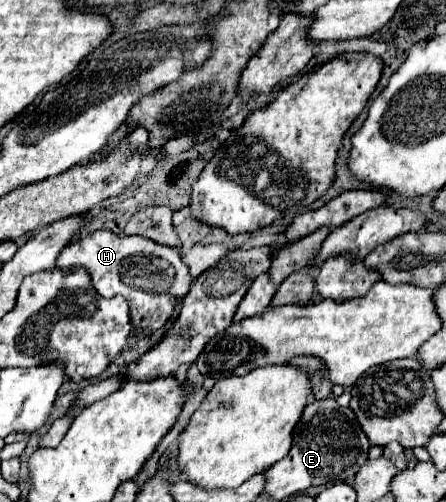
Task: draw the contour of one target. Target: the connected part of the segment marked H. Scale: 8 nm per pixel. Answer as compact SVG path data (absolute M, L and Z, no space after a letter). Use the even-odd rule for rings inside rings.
M97 229L65 247L57 257L57 269L83 267L99 295L123 295L131 309L131 325L135 329L157 331L173 313L171 297L185 295L193 277L181 255L173 247L159 245L139 235L117 235L109 229Z

